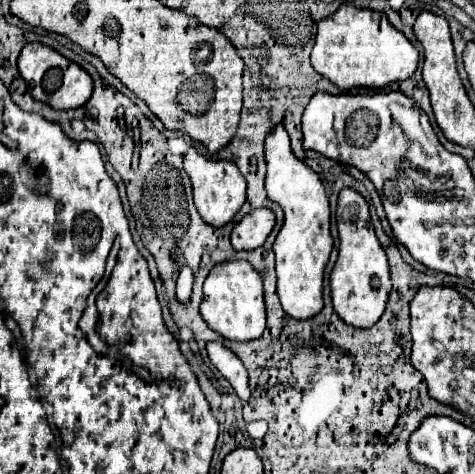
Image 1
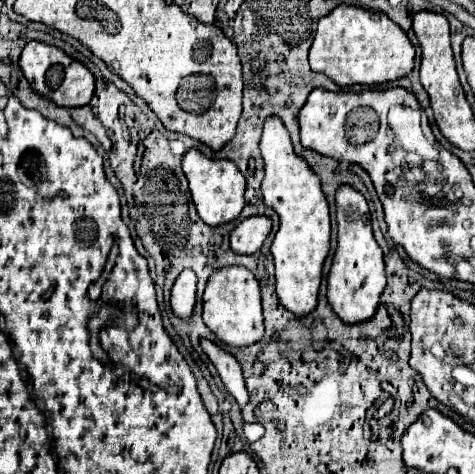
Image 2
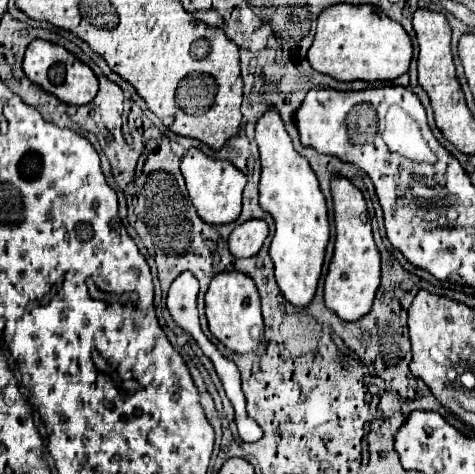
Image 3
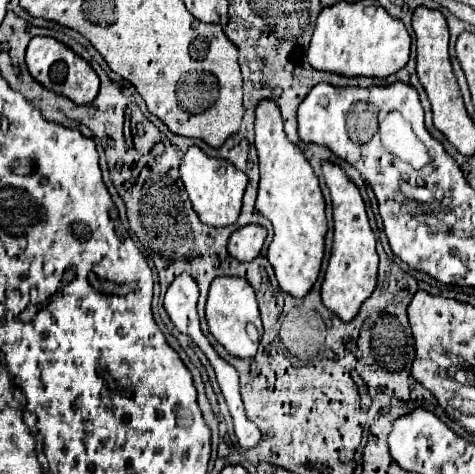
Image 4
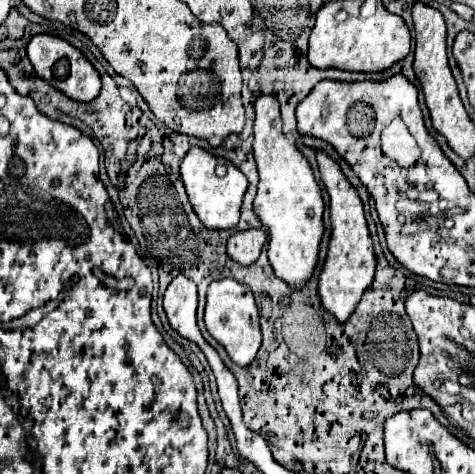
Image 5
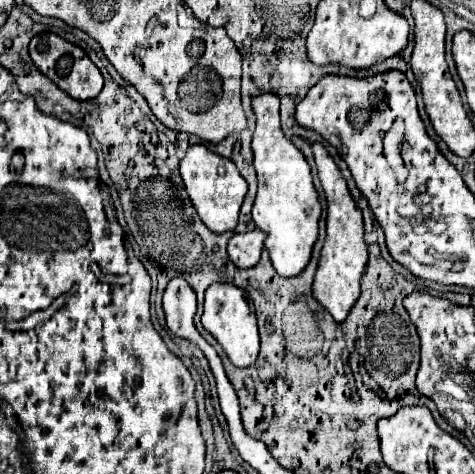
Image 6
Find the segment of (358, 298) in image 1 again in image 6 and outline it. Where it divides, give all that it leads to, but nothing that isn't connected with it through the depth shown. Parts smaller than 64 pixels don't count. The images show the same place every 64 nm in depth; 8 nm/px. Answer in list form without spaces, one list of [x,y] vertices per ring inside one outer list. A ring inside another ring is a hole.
[[[312,142],[312,152],[316,160],[316,170],[320,184],[324,188],[326,200],[328,200],[328,218],[326,218],[326,240],[324,248],[320,252],[314,284],[312,284],[312,294],[314,298],[332,314],[336,322],[342,322],[354,302],[360,296],[360,278],[364,274],[364,266],[368,262],[368,250],[366,250],[366,240],[364,240],[364,224],[362,224],[362,214],[356,208],[348,186],[326,152],[326,148],[318,142]]]

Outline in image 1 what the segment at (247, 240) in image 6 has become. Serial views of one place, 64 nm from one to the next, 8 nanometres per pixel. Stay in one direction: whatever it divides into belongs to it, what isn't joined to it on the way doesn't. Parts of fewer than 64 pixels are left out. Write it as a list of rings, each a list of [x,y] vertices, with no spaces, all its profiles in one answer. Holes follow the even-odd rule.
[[[260,208],[256,212],[246,214],[232,230],[232,246],[234,250],[256,250],[260,248],[268,234],[272,232],[276,218],[270,210]]]

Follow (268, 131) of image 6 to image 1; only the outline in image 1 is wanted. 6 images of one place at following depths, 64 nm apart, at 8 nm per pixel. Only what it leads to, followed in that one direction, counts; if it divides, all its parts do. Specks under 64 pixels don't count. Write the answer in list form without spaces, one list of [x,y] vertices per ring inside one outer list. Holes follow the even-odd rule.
[[[276,124],[264,140],[264,156],[268,164],[266,172],[266,194],[268,200],[276,202],[284,210],[284,224],[274,242],[276,274],[278,274],[278,296],[288,316],[306,320],[318,314],[322,302],[322,280],[324,268],[332,252],[330,236],[330,208],[328,196],[320,182],[320,176],[304,162],[298,160],[290,148],[288,132],[282,124]]]

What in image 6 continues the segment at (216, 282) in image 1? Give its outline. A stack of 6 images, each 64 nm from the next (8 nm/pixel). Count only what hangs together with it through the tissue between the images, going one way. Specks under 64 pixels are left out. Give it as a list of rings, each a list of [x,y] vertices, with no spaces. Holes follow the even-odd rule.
[[[212,284],[206,290],[206,298],[204,298],[202,326],[218,340],[218,344],[224,348],[226,356],[234,366],[250,366],[256,362],[260,352],[260,336],[258,336],[252,300],[244,290],[240,290],[234,284]]]

